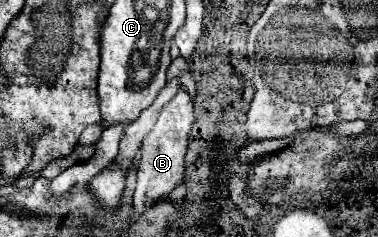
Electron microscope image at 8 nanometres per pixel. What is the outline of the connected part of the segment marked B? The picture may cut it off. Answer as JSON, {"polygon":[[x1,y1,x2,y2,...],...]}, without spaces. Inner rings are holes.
{"polygon":[[180,86,176,96,162,106,160,110,160,116,154,124,154,128,148,132,148,136,142,140,142,158,140,158,140,164,138,164,138,180,136,180,136,190,134,190,134,214,132,218,136,218,138,214,142,214,148,206,152,206,162,194,168,194,176,188,176,184,182,180,182,174,184,174,184,154,186,154,186,144,188,144,188,134,190,134,190,126,194,122,194,110,192,110,192,100,188,96,188,92]]}

